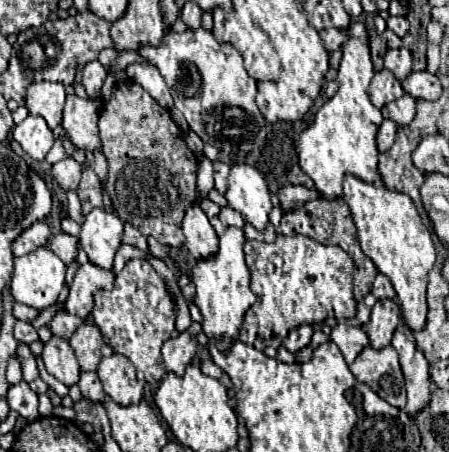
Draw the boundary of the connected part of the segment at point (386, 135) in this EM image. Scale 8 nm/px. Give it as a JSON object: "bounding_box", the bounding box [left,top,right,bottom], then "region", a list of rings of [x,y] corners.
{"bounding_box":[377,119,397,153],"region":[[[385,119],[379,127],[379,133],[377,133],[377,145],[379,145],[379,151],[385,153],[393,147],[395,143],[395,137],[397,137],[397,123],[391,121],[391,119]]]}

